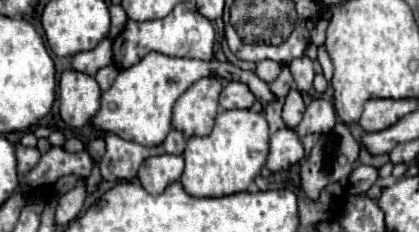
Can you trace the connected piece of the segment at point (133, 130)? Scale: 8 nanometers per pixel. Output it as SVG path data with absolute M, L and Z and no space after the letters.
M151 51L147 57L143 57L137 65L123 69L111 89L107 89L101 97L101 109L93 117L95 129L101 131L111 131L115 135L141 143L145 147L155 147L165 141L169 129L171 129L171 109L175 101L201 77L207 77L211 73L219 73L227 81L241 81L251 87L257 99L263 101L273 101L275 95L269 91L267 83L261 81L255 73L243 71L231 63L219 63L219 61L197 61L197 59L177 59L177 57L167 57L163 53Z

